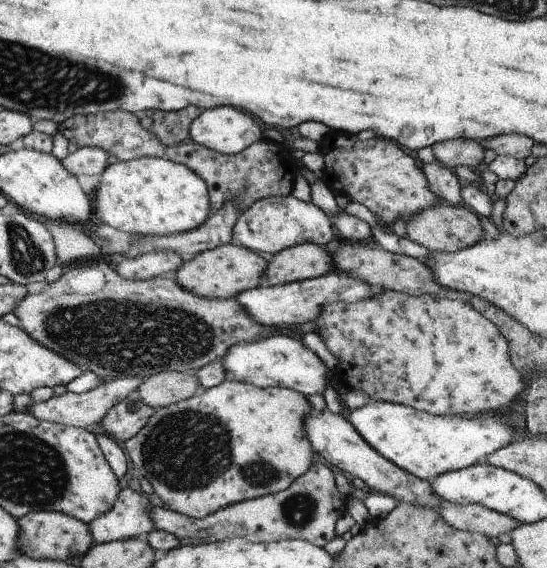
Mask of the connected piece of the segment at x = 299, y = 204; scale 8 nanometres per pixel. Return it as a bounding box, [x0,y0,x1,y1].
[233,193,334,255]

